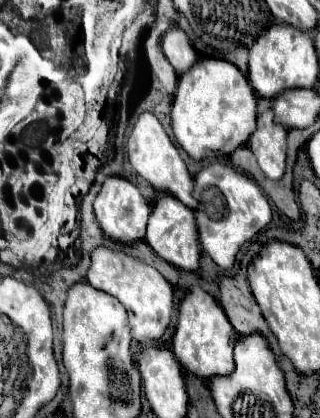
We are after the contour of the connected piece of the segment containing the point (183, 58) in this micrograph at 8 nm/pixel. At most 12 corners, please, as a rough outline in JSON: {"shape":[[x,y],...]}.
{"shape":[[177,25],[161,49],[179,75],[197,61],[187,33]]}

